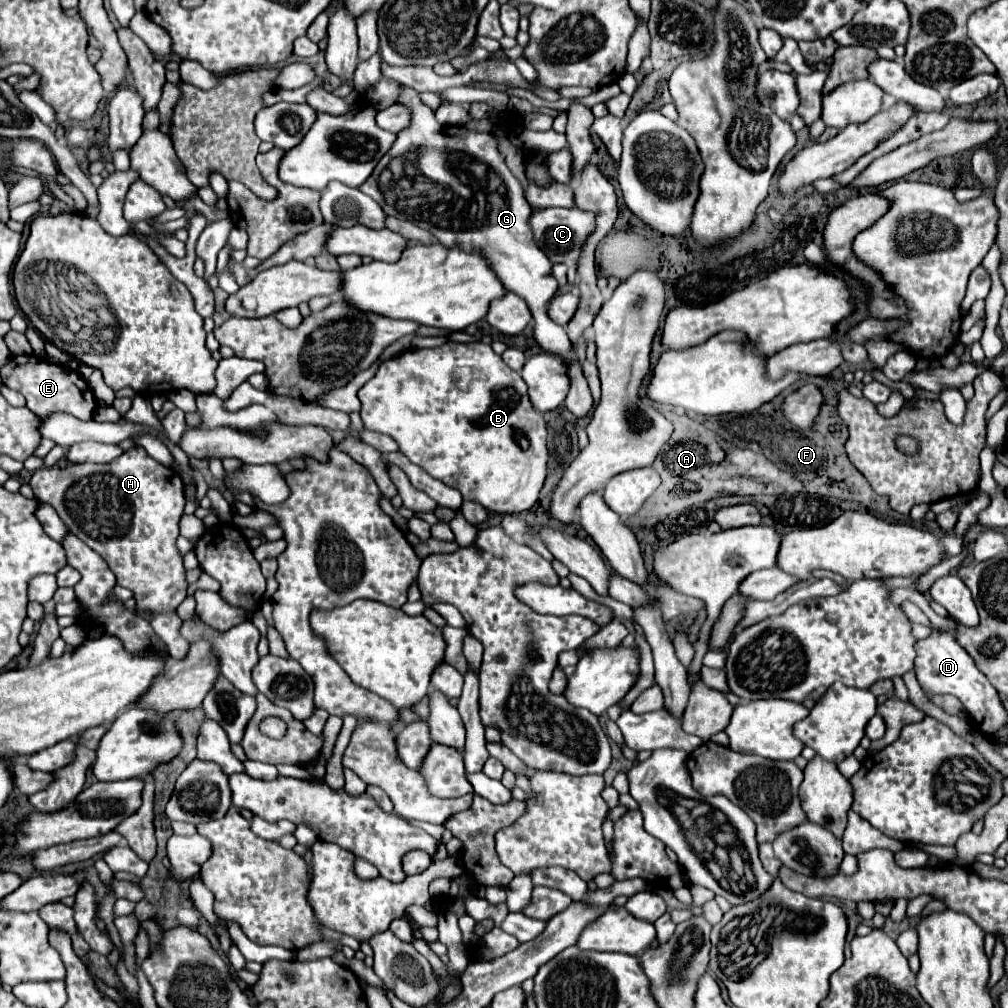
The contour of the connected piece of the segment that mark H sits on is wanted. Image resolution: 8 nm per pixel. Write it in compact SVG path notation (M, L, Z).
M136 445L134 449L124 451L122 457L118 457L118 459L114 459L114 461L110 461L110 463L66 463L66 461L60 461L60 463L56 463L56 465L52 465L52 467L42 467L42 469L34 471L34 475L32 475L32 479L30 479L30 487L34 489L34 497L36 497L38 501L44 501L44 503L48 503L48 505L52 505L52 507L56 509L56 513L60 515L60 519L64 521L64 525L68 527L70 533L74 533L76 537L80 537L90 549L94 549L94 551L110 565L110 569L112 569L114 575L116 575L118 585L120 585L120 587L126 587L126 589L130 589L130 591L134 593L136 607L142 609L142 611L152 611L152 613L154 613L154 619L150 621L154 633L164 641L164 645L168 647L168 653L170 653L174 659L184 659L184 657L188 655L188 641L180 635L180 625L182 625L182 621L180 621L180 617L176 615L176 607L186 599L186 587L188 587L186 575L184 575L184 563L182 563L180 553L176 551L178 521L180 521L180 517L182 517L182 513L184 513L184 505L186 505L186 499L184 499L184 483L182 483L180 475L178 475L172 467L164 467L164 465L160 465L158 461L154 461L154 459L144 451L144 447Z

